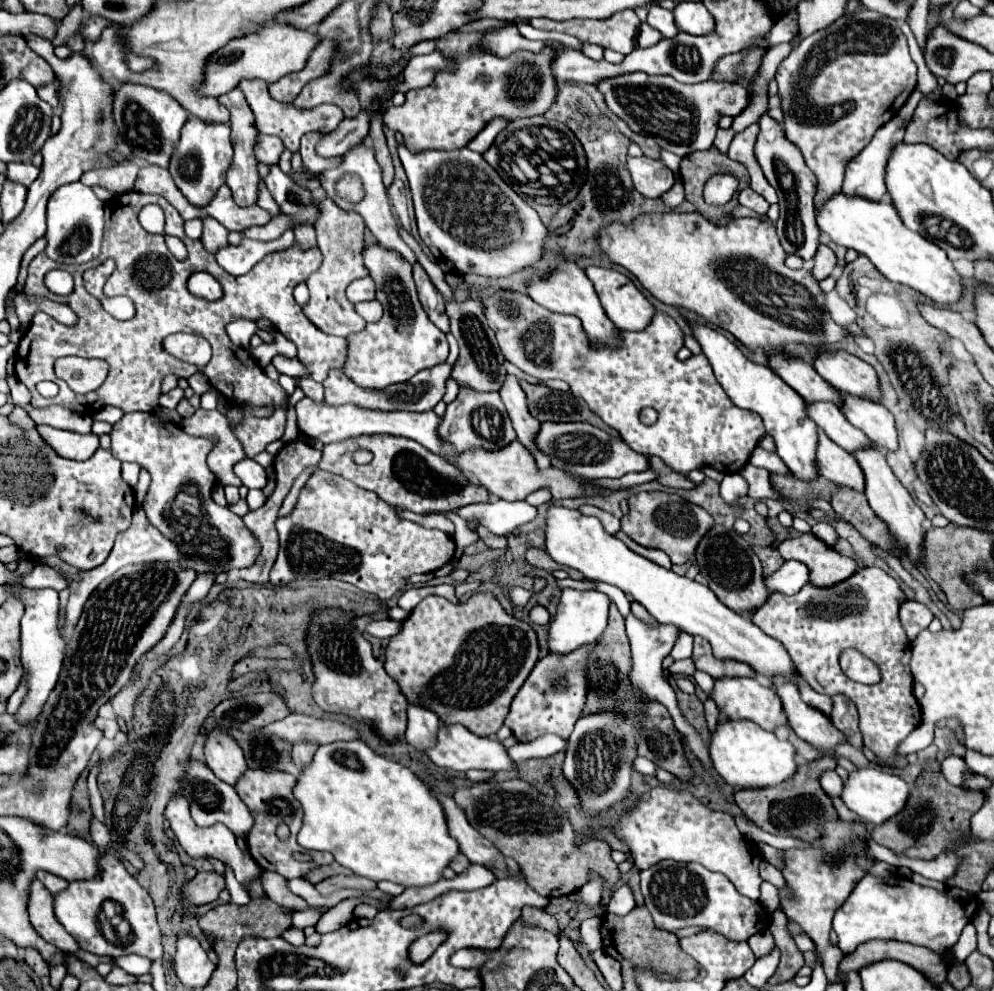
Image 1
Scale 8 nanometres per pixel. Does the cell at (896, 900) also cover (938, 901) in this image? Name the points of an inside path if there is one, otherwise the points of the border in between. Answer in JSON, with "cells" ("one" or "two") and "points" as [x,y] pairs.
{"cells":"one","points":[[917,898]]}

